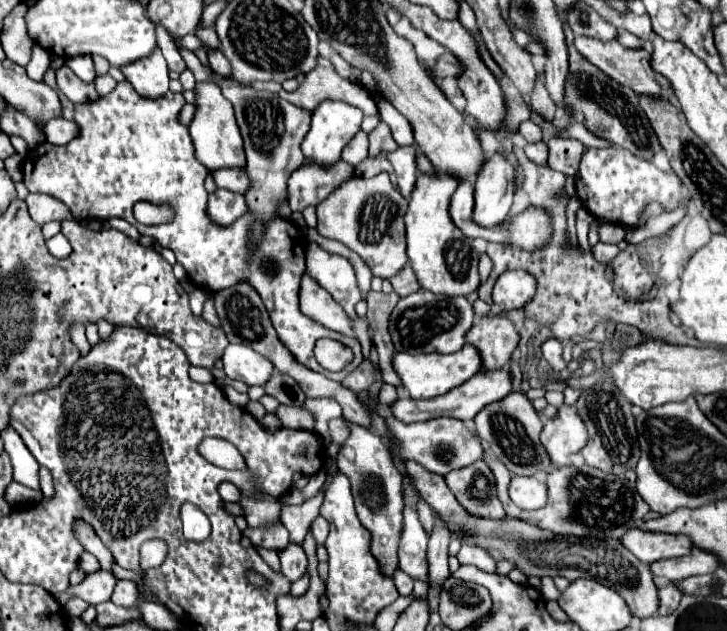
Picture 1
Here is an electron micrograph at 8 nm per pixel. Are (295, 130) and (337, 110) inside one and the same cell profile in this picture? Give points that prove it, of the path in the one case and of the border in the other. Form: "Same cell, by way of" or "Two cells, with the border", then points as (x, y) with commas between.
Two cells, with the border (307, 163), (305, 155), (301, 151), (301, 145), (307, 131), (310, 129), (312, 112)

